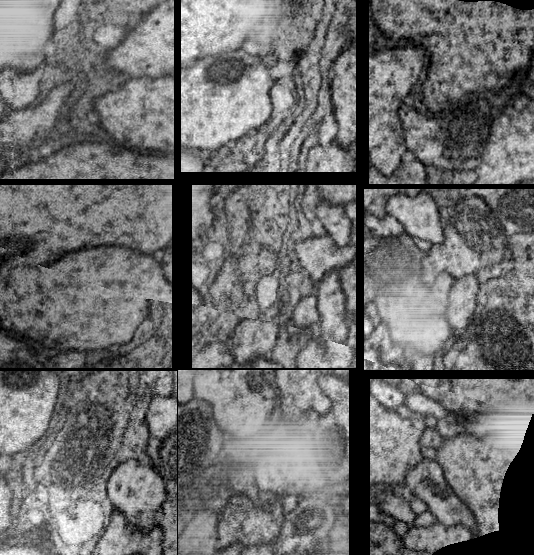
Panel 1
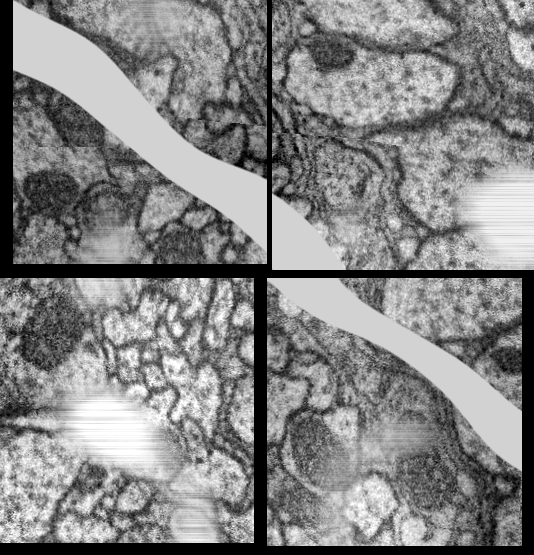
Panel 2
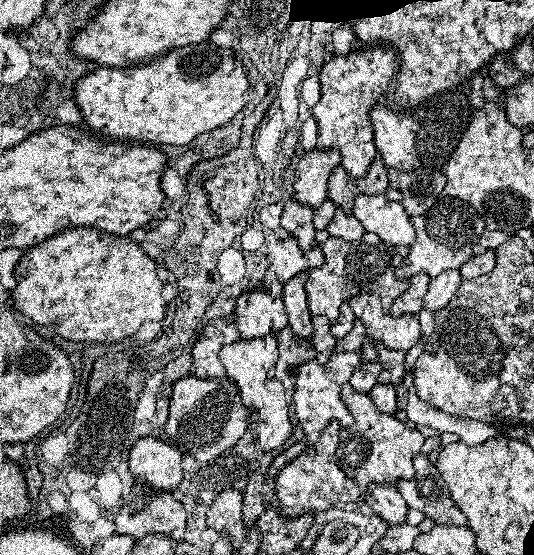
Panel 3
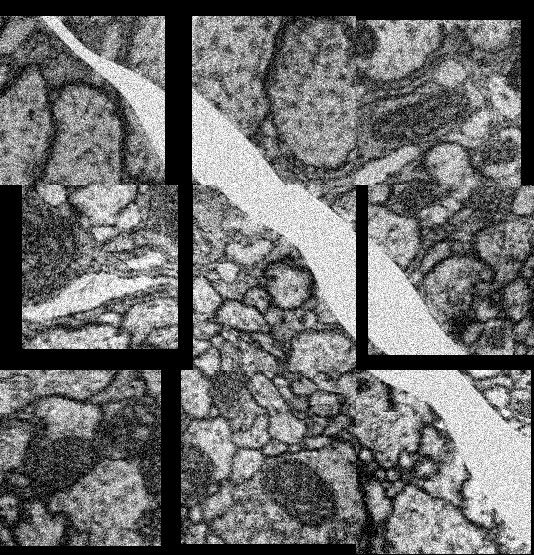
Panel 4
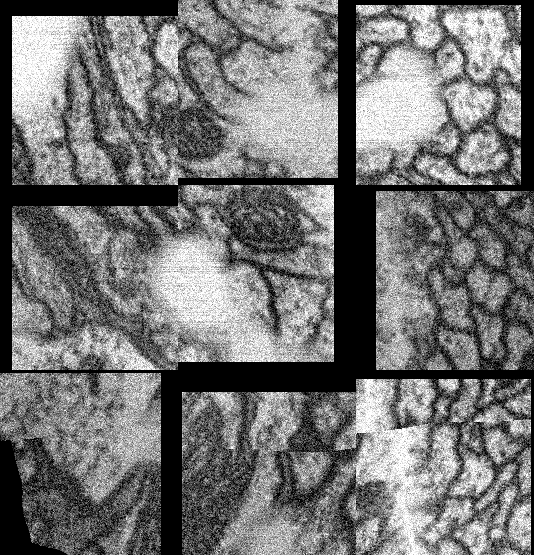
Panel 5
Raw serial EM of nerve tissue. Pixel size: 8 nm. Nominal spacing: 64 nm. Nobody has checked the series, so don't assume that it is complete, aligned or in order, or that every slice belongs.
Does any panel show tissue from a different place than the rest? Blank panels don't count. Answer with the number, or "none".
5

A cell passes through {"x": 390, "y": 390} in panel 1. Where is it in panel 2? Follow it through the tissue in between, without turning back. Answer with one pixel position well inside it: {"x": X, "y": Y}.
{"x": 134, "y": 394}

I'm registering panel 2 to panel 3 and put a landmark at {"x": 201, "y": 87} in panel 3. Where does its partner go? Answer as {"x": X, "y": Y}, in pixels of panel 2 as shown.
{"x": 334, "y": 78}

